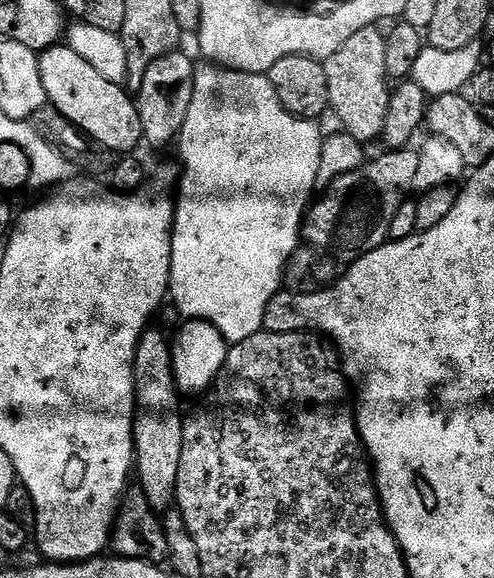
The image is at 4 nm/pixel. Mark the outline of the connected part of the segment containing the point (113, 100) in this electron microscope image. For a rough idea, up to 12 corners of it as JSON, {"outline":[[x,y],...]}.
{"outline":[[69,46],[38,61],[48,103],[115,154],[143,143],[138,105]]}

